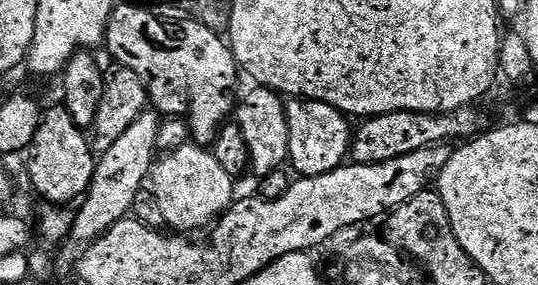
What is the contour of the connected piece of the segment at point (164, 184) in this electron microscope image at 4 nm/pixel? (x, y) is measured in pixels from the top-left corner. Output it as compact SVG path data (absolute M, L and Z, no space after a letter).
M196 143L185 144L177 150L166 152L152 166L151 188L157 195L167 227L177 233L195 233L191 231L208 228L234 202L233 183L234 178L222 169L215 155L208 148Z

